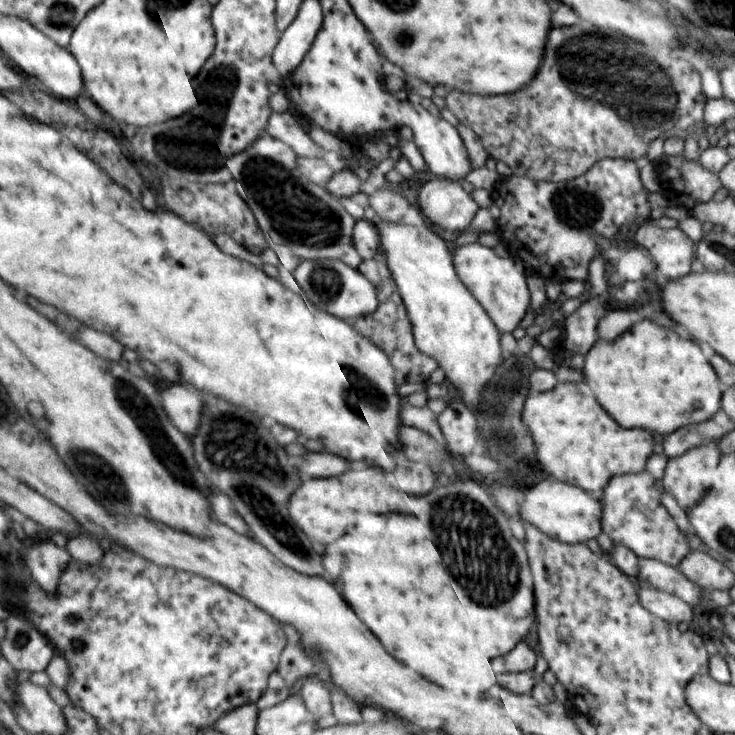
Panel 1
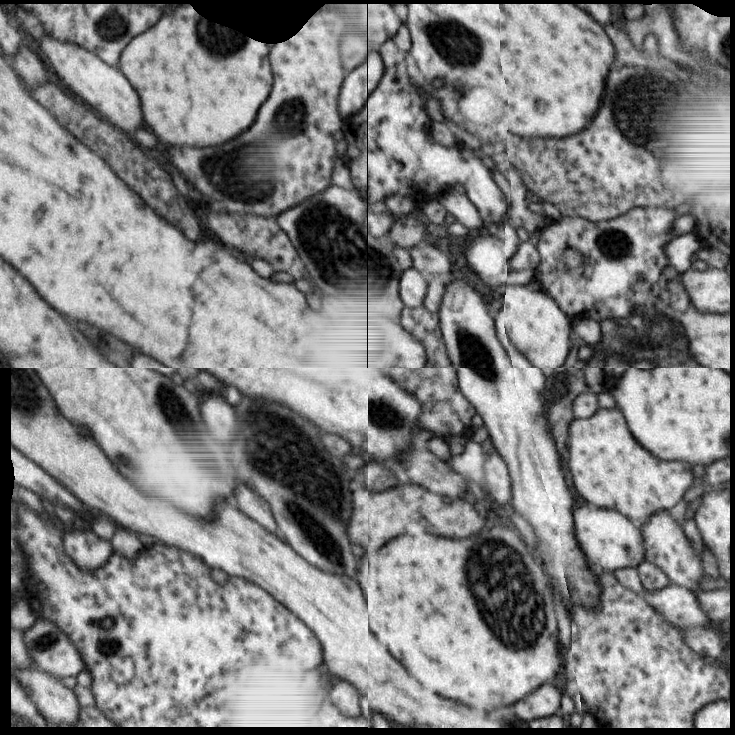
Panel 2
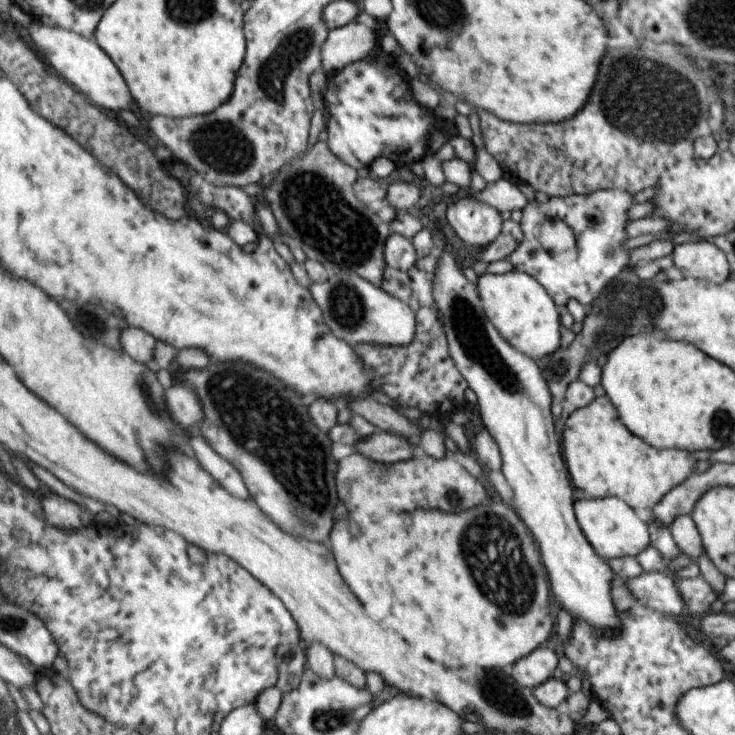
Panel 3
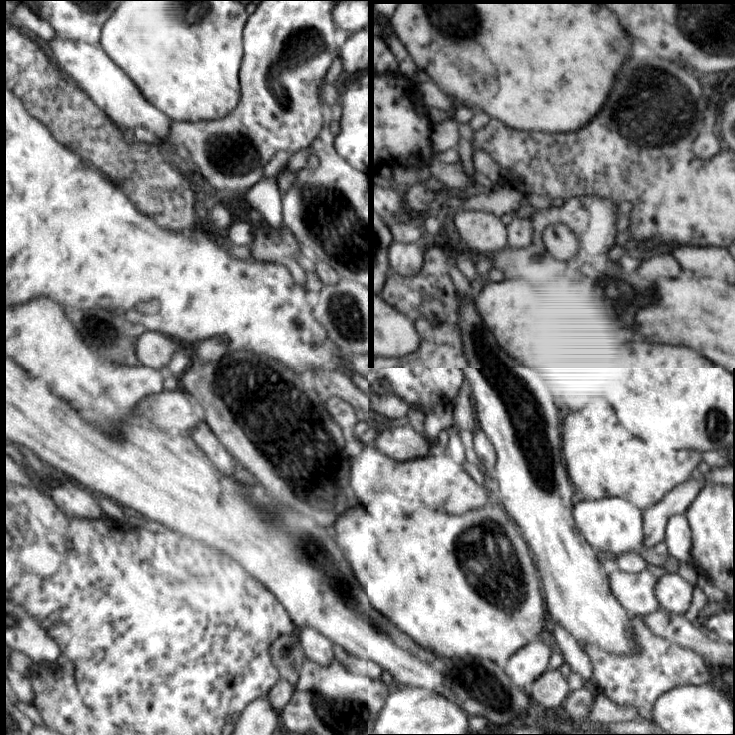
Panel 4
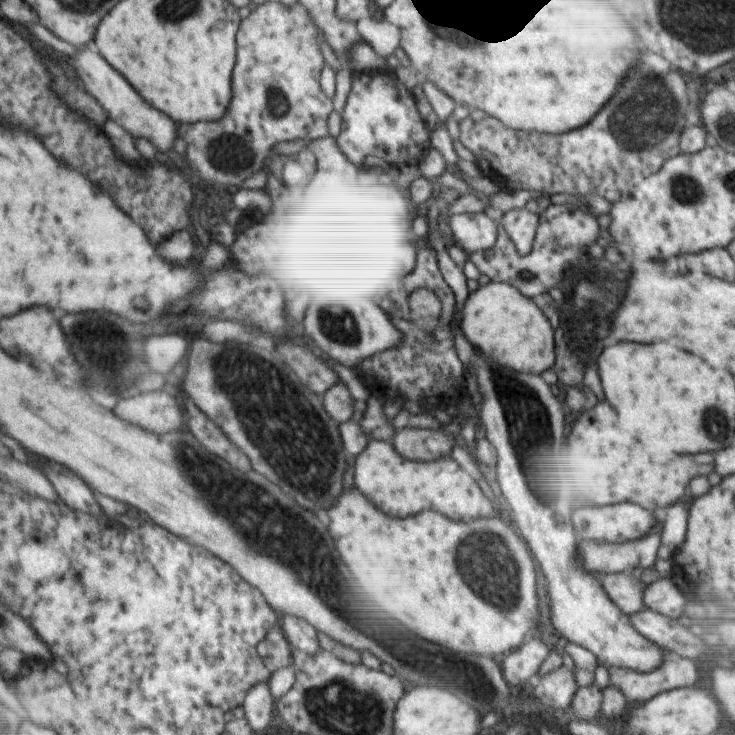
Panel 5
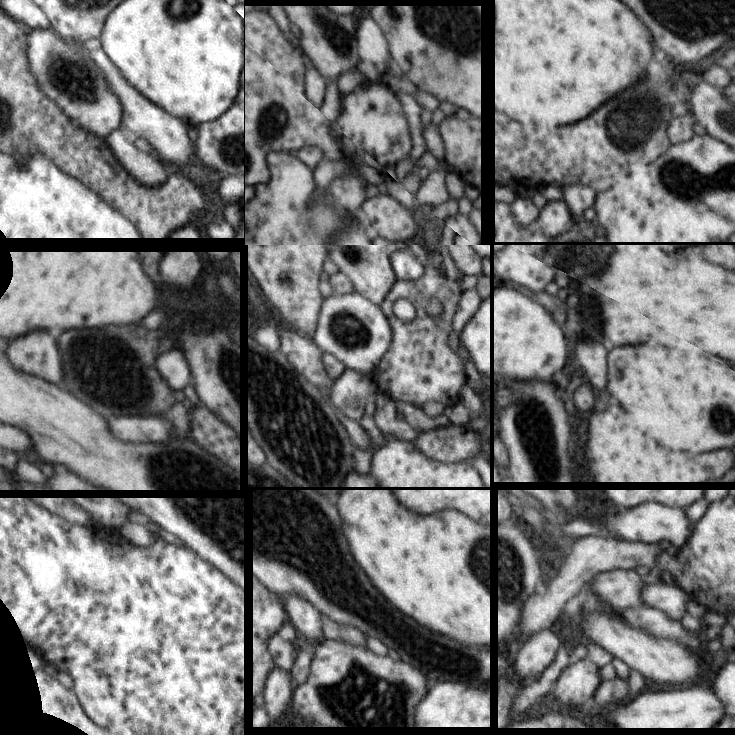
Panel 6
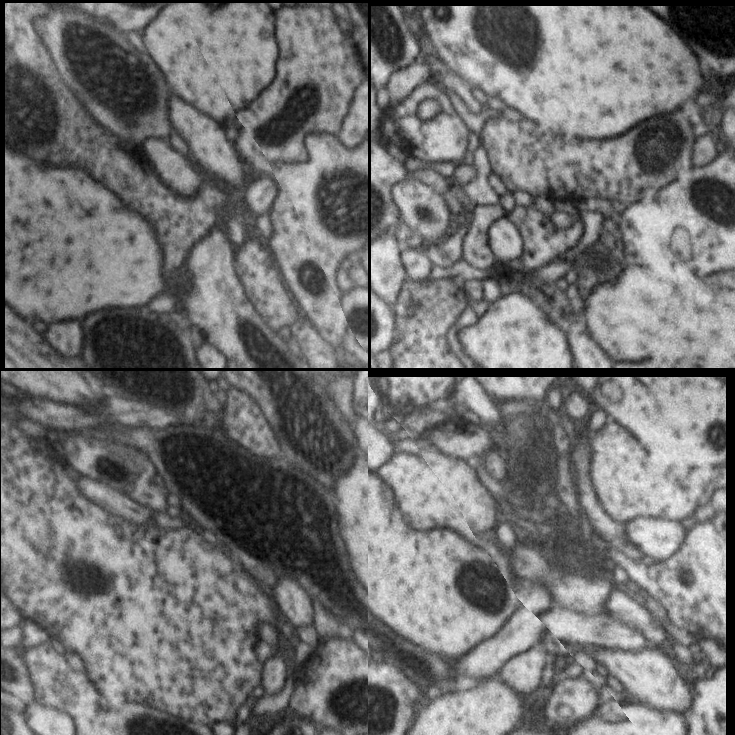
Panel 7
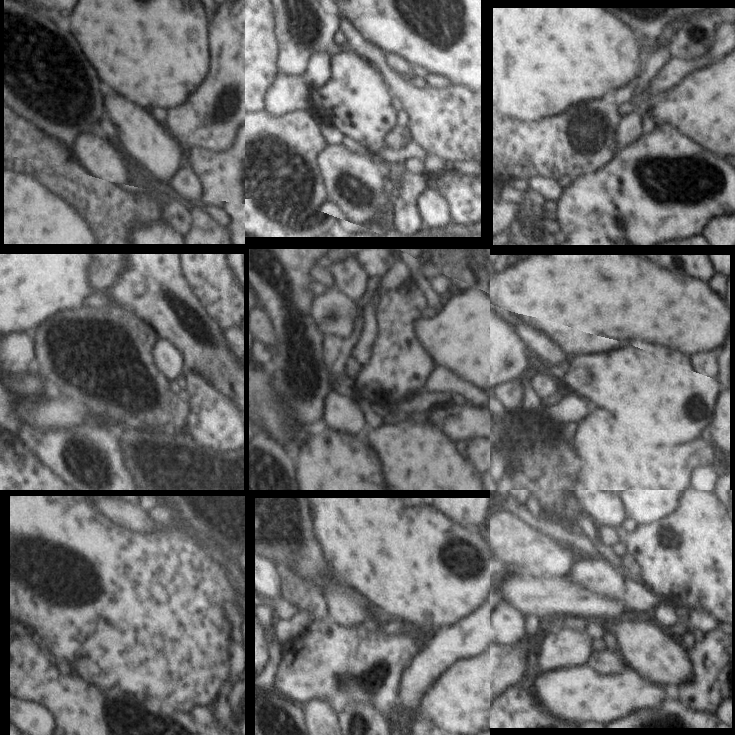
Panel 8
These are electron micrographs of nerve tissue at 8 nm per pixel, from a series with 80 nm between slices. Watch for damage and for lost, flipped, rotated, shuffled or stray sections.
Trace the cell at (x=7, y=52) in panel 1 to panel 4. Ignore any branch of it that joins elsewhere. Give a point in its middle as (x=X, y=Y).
(x=111, y=90)

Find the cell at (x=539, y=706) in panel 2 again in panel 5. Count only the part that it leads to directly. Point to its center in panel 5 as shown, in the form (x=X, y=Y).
(x=518, y=667)

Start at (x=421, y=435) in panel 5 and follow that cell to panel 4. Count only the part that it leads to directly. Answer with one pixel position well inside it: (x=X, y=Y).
(x=400, y=442)

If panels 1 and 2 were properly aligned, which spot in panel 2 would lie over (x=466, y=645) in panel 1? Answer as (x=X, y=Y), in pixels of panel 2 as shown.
(x=485, y=666)

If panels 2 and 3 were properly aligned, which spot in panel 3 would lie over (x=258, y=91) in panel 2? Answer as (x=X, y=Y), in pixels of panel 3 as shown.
(x=233, y=56)

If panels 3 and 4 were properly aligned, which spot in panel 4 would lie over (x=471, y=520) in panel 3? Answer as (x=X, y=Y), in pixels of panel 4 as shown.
(x=468, y=518)

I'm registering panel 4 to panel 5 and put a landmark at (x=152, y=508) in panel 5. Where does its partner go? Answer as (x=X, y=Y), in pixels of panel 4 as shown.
(x=157, y=508)

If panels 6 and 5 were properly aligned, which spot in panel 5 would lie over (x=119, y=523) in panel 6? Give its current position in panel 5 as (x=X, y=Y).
(x=113, y=510)

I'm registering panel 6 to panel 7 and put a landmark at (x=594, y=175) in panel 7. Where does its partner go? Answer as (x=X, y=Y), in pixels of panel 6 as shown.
(x=563, y=163)

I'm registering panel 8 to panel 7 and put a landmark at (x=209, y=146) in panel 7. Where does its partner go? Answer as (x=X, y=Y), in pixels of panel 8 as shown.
(x=133, y=125)

